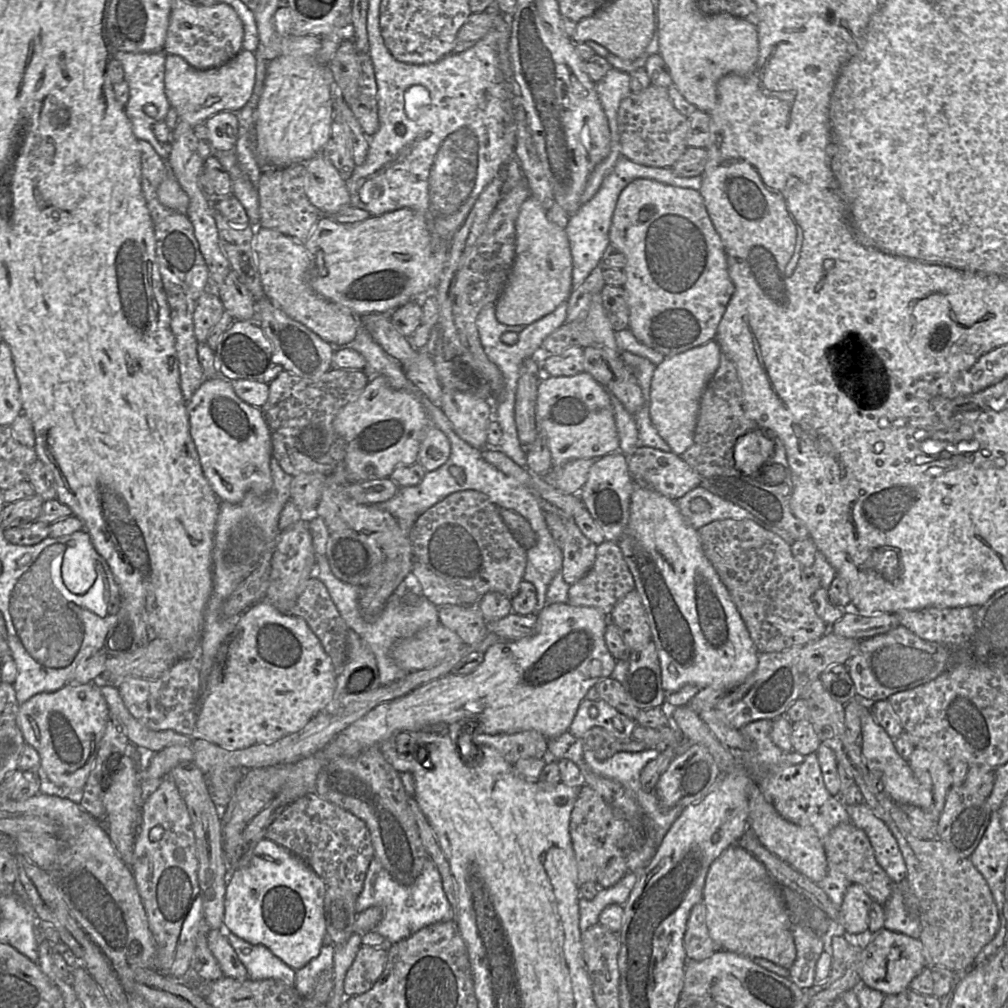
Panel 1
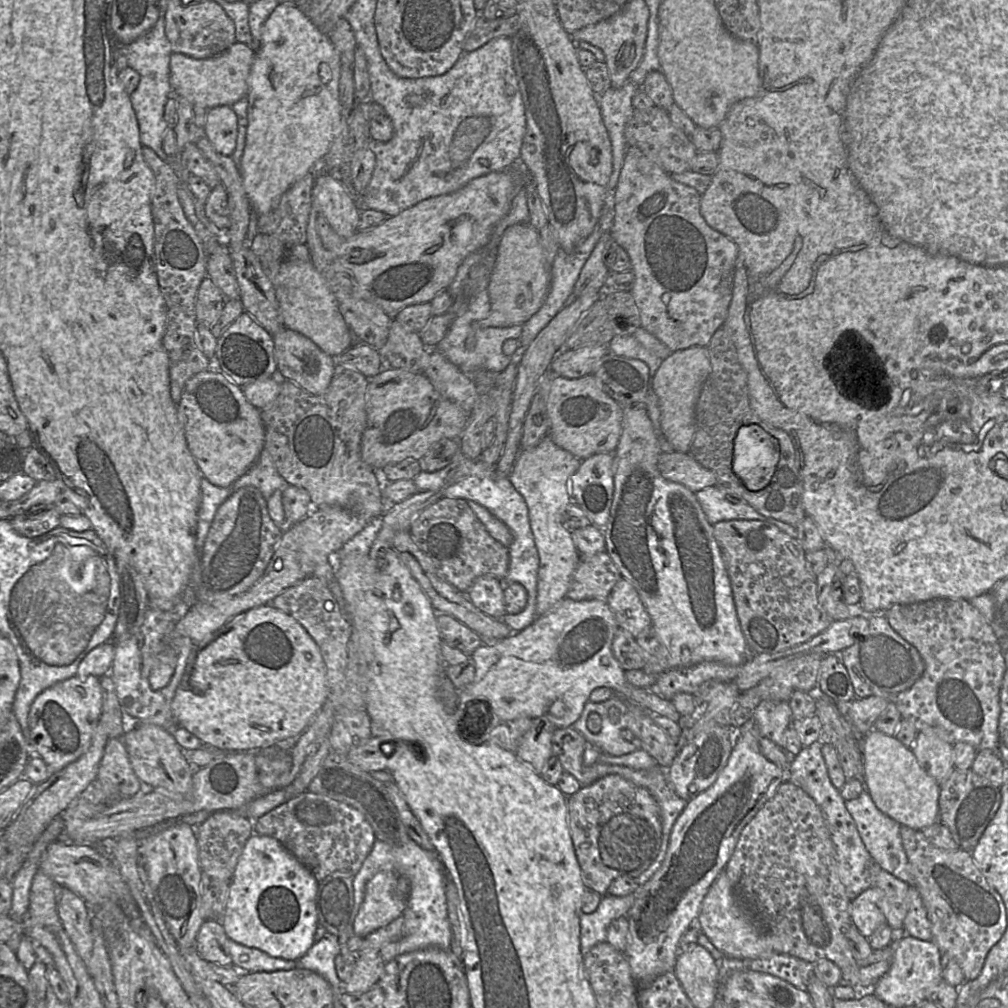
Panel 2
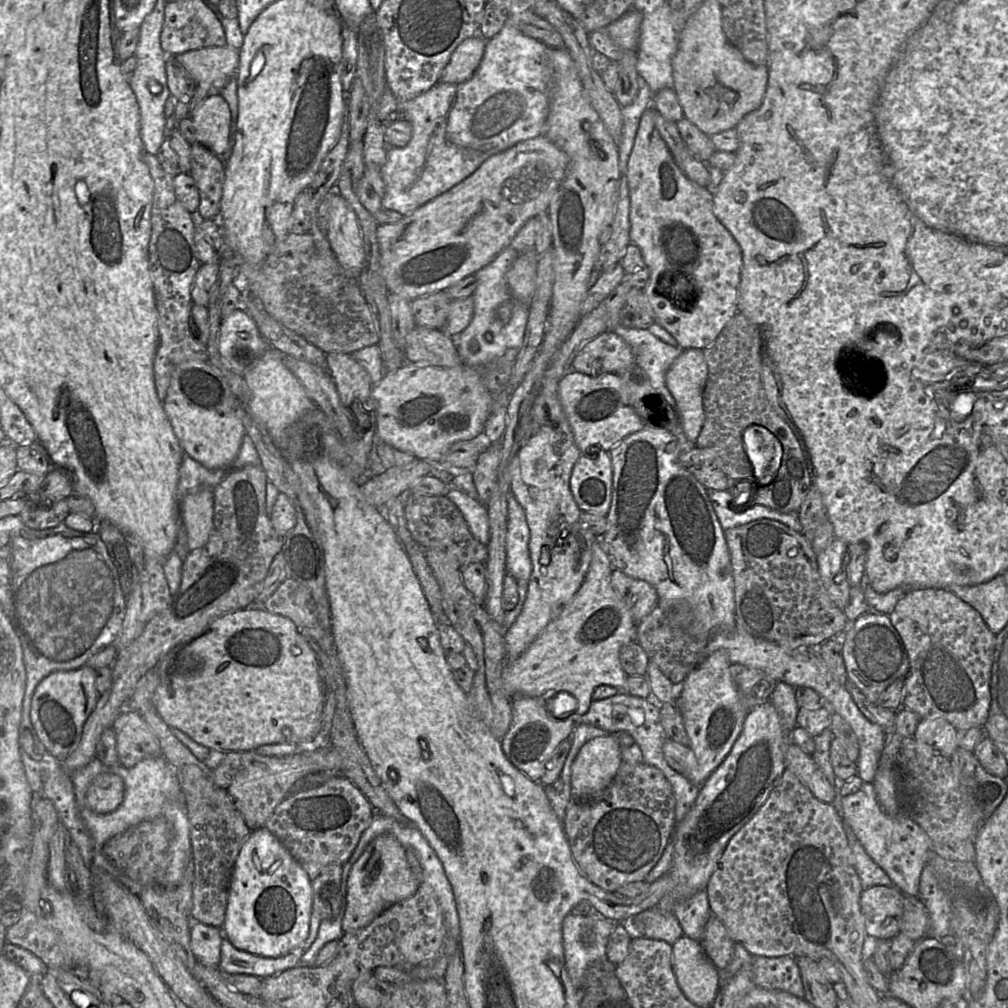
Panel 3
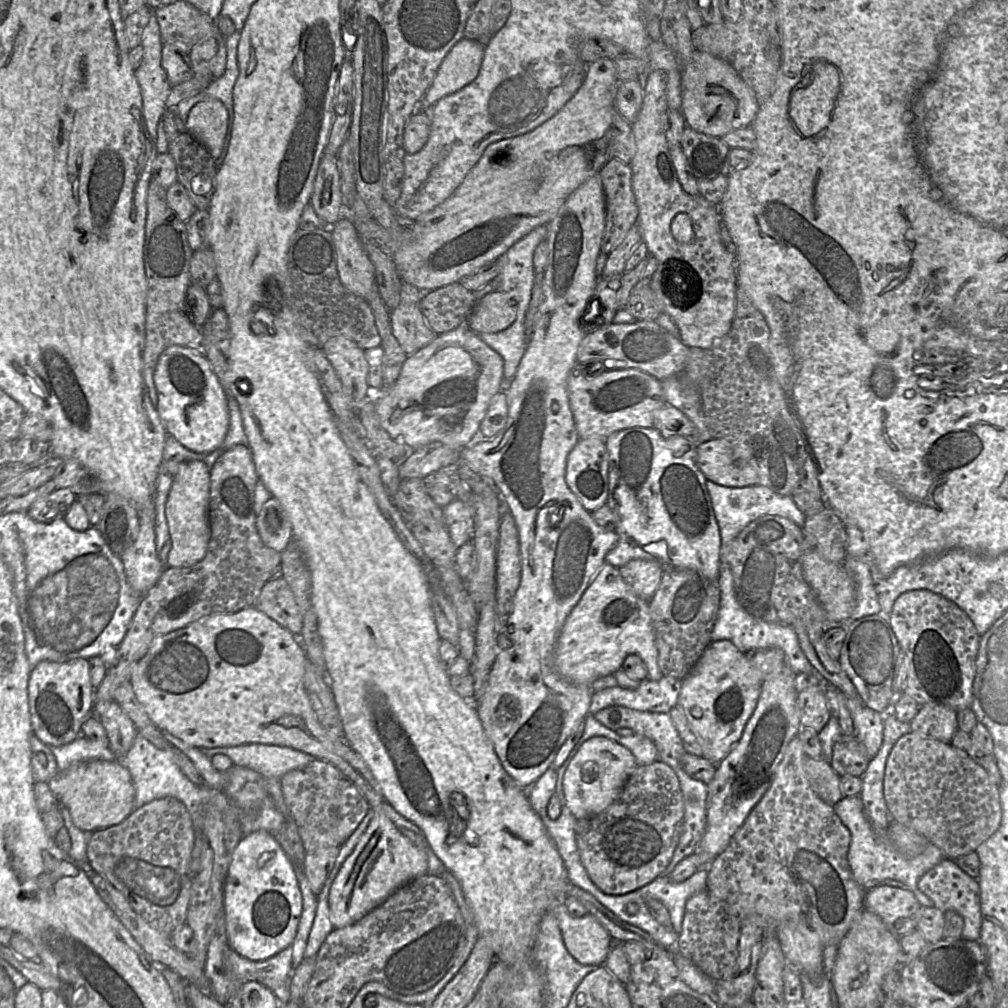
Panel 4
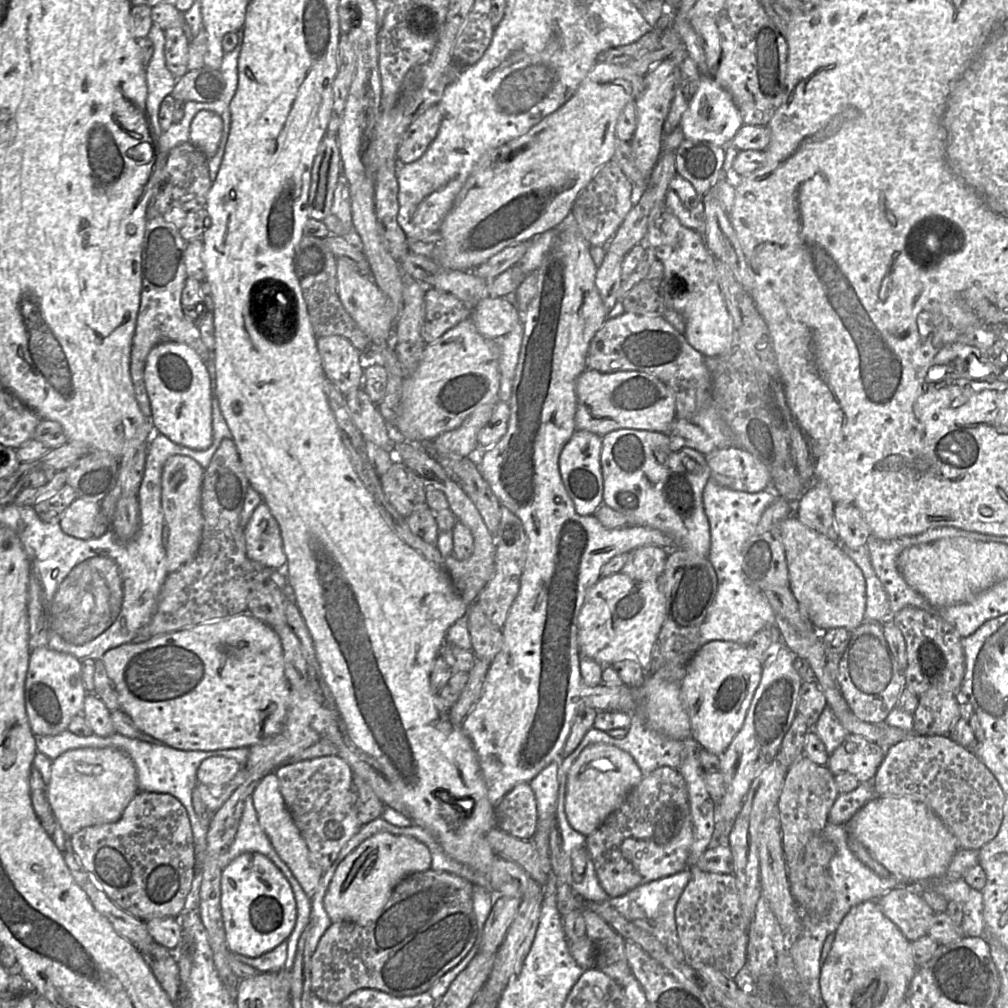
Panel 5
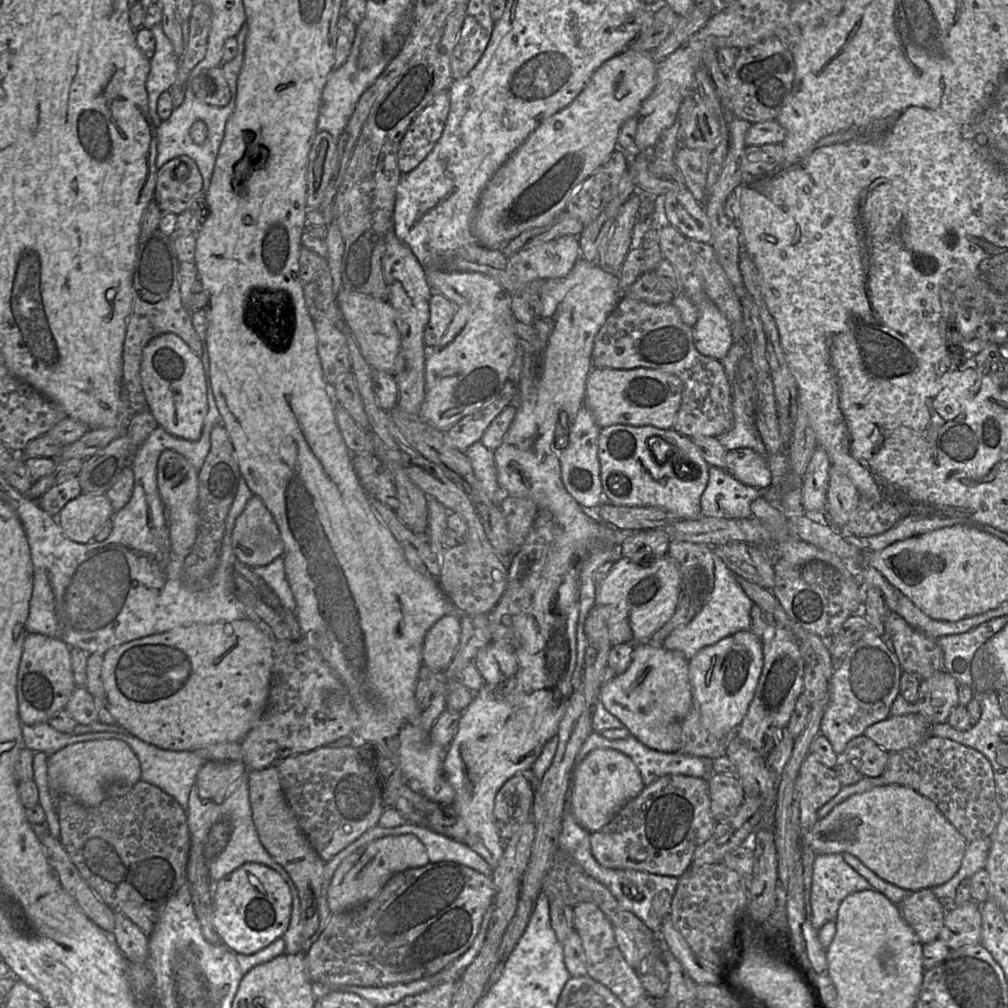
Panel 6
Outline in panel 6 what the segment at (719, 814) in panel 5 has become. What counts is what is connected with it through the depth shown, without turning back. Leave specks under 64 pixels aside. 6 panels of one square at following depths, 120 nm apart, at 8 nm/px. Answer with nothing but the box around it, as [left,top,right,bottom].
[736,625,805,757]

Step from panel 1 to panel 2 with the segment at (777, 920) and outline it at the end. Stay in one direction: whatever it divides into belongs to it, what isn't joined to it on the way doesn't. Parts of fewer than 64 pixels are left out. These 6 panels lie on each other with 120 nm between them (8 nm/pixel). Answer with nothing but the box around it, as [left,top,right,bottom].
[697,870,779,961]

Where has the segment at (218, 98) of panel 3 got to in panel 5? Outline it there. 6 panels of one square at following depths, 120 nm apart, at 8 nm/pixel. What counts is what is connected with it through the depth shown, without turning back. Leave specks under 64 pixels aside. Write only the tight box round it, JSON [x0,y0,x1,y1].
[190,110,223,158]

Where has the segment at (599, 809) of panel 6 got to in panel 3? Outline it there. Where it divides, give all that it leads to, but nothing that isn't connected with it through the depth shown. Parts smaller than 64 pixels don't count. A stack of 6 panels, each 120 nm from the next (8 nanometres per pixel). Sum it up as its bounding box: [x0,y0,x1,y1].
[571,734,621,800]

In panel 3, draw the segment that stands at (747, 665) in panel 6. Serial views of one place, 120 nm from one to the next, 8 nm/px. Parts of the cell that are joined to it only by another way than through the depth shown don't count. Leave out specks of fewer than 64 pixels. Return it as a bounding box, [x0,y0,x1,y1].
[674,650,748,786]

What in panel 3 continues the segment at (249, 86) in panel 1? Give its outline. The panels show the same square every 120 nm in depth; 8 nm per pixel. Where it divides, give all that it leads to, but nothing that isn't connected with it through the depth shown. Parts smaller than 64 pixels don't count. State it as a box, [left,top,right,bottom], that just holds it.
[176,45,239,95]

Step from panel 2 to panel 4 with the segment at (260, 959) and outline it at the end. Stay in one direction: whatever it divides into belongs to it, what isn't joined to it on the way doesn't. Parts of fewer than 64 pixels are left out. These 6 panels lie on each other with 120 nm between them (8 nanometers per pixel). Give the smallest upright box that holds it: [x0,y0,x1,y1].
[204,937,293,1004]

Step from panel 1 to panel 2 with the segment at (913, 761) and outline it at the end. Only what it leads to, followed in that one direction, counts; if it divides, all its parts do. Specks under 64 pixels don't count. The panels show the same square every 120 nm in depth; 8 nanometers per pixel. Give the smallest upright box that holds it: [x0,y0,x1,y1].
[911,729,955,786]

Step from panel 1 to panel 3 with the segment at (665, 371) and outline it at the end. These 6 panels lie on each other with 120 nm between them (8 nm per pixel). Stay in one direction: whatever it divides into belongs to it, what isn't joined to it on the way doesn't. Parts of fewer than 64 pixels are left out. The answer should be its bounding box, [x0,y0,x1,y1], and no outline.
[666,349,708,442]

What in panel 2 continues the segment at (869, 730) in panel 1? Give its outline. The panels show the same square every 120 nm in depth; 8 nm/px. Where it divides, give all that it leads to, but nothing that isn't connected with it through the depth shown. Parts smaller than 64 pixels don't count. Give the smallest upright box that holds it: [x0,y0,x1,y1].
[861,729,940,830]

